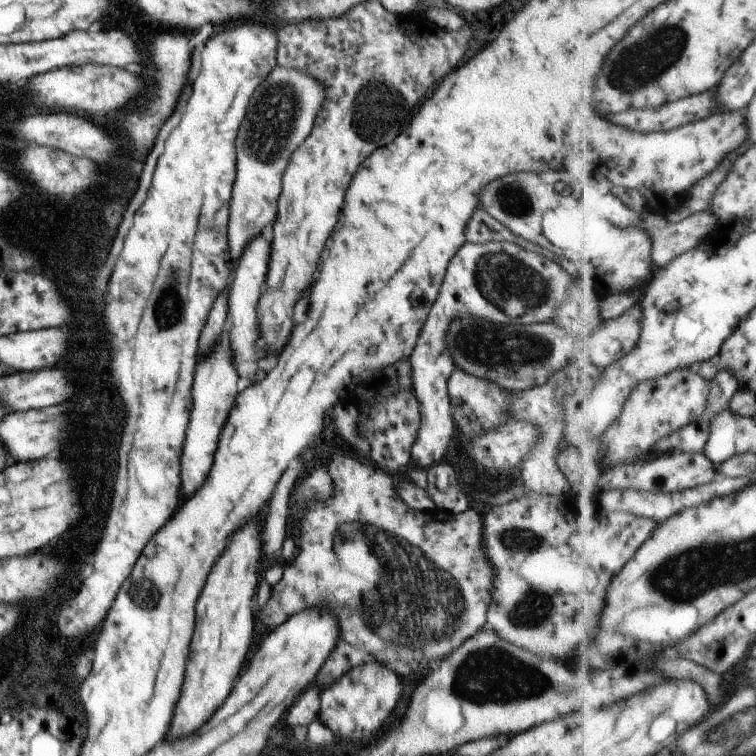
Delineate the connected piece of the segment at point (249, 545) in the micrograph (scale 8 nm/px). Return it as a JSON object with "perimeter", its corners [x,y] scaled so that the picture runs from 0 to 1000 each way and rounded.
{"perimeter":[[[329,690],[306,709],[300,728],[279,751],[279,759],[274,762],[274,770],[258,799],[261,820],[250,852],[245,897],[237,926],[229,937],[218,979],[234,979],[255,971],[266,958],[274,955],[274,950],[295,931],[298,921],[306,915],[311,894],[319,886],[319,878],[335,844],[332,802],[341,774],[337,751],[345,738],[343,730],[345,725],[340,714],[340,696]]]}

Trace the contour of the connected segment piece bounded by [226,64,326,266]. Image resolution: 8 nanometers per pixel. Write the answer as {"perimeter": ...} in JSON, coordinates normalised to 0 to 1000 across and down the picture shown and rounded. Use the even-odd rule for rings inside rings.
{"perimeter":[[[366,85],[357,95],[358,98],[353,98],[348,103],[348,108],[343,108],[343,116],[337,116],[337,122],[332,124],[327,148],[321,153],[319,169],[311,183],[313,214],[311,214],[306,262],[302,265],[302,292],[299,296],[302,332],[311,352],[328,321],[347,310],[345,304],[365,290],[374,226],[384,213],[385,204],[392,201],[392,196],[398,193],[398,189],[413,173],[419,149],[431,128],[431,114],[405,95]]]}

